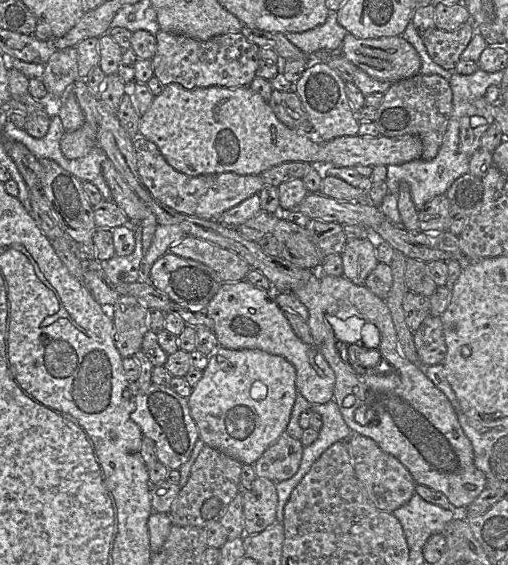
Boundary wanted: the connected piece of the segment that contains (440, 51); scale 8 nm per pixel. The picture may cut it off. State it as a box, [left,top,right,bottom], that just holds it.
[423,22,476,71]

